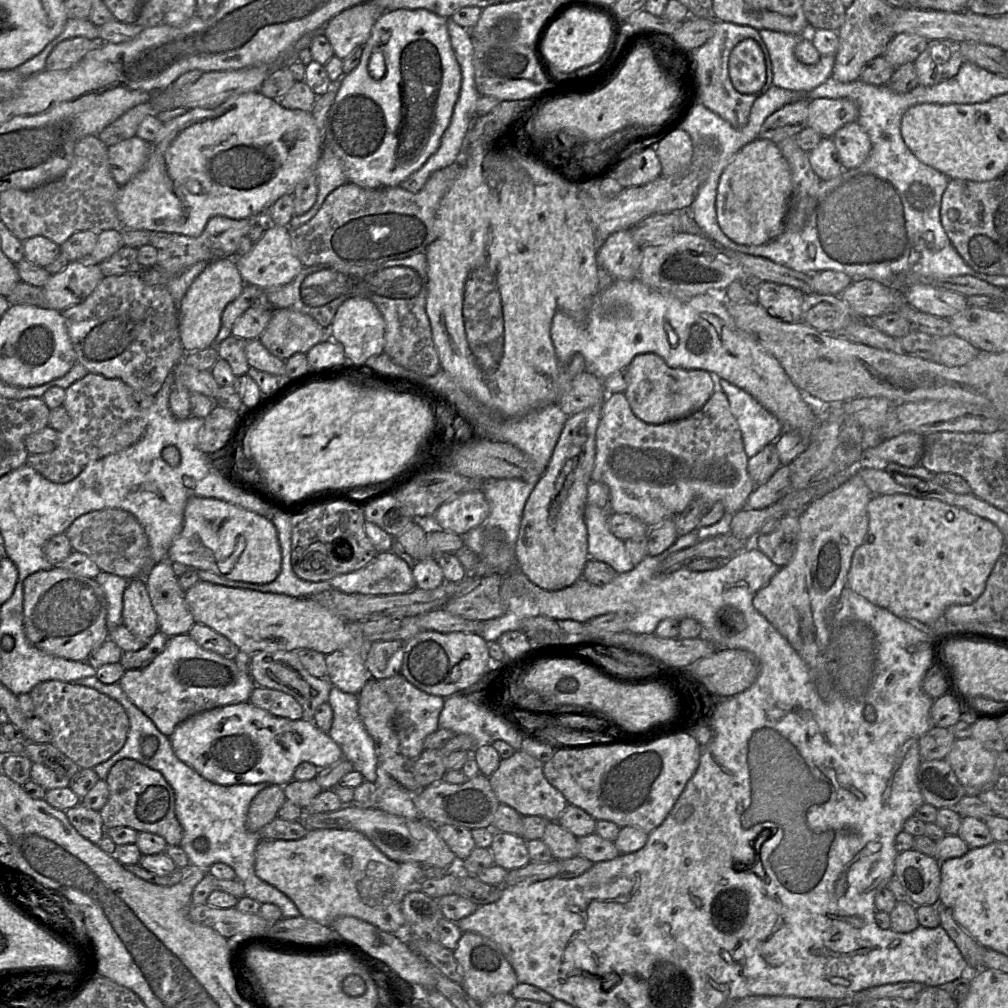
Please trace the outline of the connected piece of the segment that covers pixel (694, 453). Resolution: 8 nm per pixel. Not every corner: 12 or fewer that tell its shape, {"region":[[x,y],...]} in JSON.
{"region":[[723,391],[659,424],[607,394],[592,482],[649,527],[756,488]]}

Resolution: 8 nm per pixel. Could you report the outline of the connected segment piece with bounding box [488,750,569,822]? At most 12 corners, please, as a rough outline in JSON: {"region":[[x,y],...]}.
{"region":[[524,751],[490,776],[500,804],[557,822],[569,805]]}

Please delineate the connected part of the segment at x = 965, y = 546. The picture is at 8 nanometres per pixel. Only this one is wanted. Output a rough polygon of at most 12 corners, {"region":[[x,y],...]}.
{"region":[[874,495],[847,586],[934,624],[983,593],[991,521]]}

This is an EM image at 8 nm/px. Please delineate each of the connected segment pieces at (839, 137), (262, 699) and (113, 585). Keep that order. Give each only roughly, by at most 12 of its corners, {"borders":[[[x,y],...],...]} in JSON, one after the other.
{"borders":[[[857,121],[832,139],[844,169],[859,166],[871,151]],[[256,686],[249,701],[270,714],[302,720],[290,695]],[[101,571],[94,578],[107,600],[108,633],[123,624],[129,580]]]}

